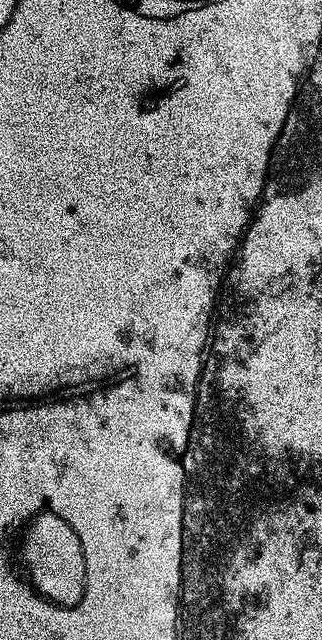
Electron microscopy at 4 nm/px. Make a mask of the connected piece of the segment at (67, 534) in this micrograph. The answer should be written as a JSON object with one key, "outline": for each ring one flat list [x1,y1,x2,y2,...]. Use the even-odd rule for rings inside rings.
{"outline":[[46,514,31,520,22,532,22,539,23,563,27,566,25,575,36,592,58,607,79,607,87,598,87,554,85,549,81,549,81,537,77,537,77,533,73,533,73,529,69,529,69,525,61,521,61,517]]}

